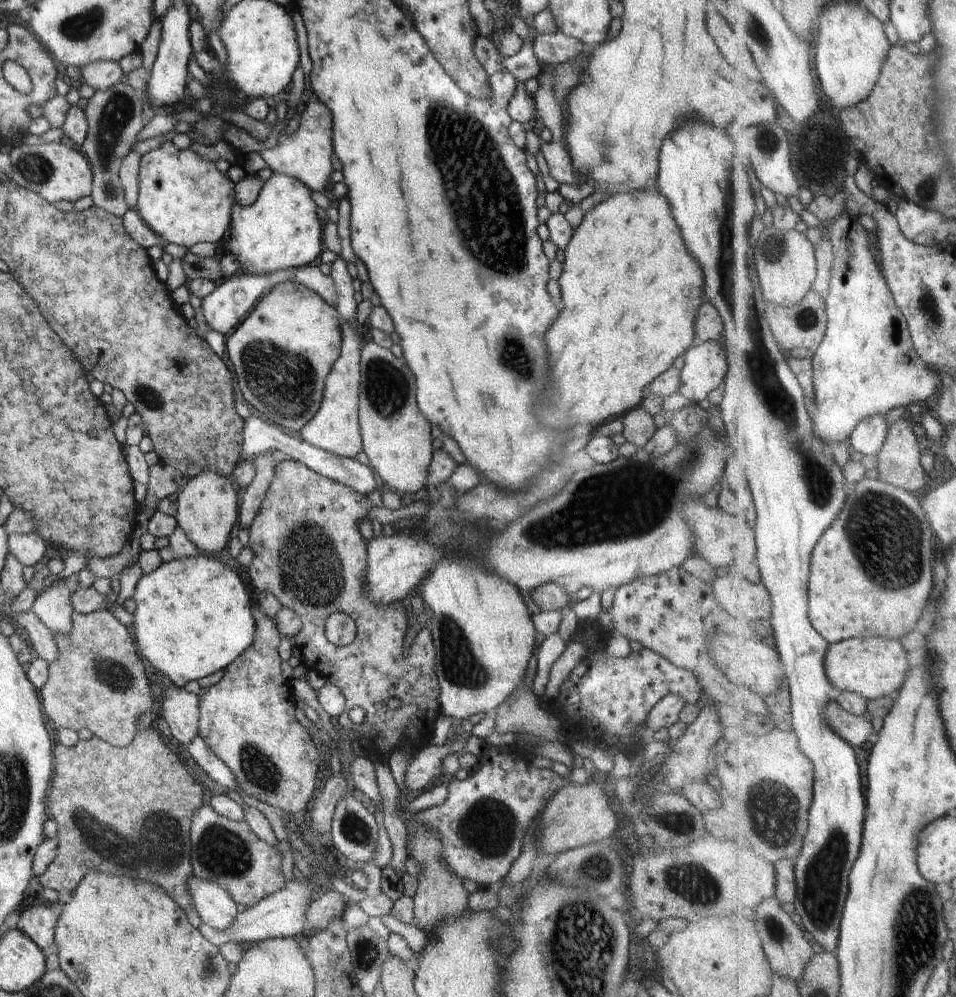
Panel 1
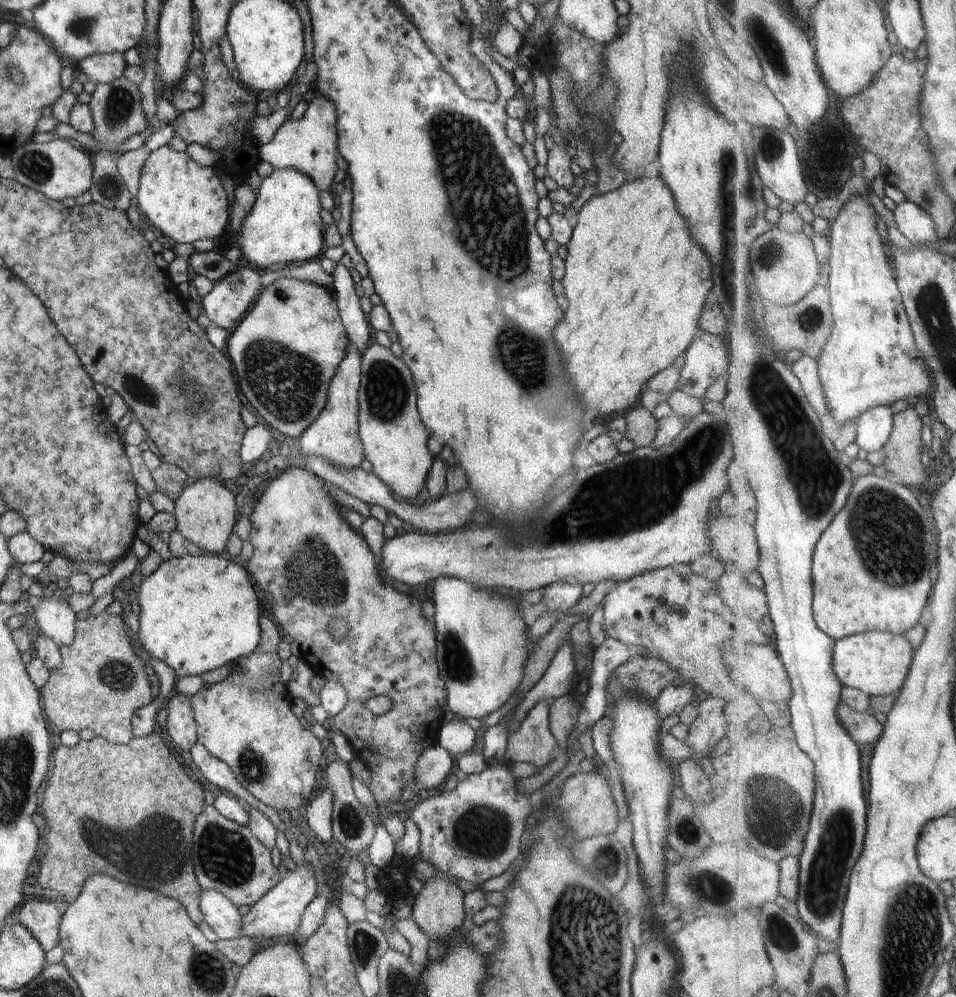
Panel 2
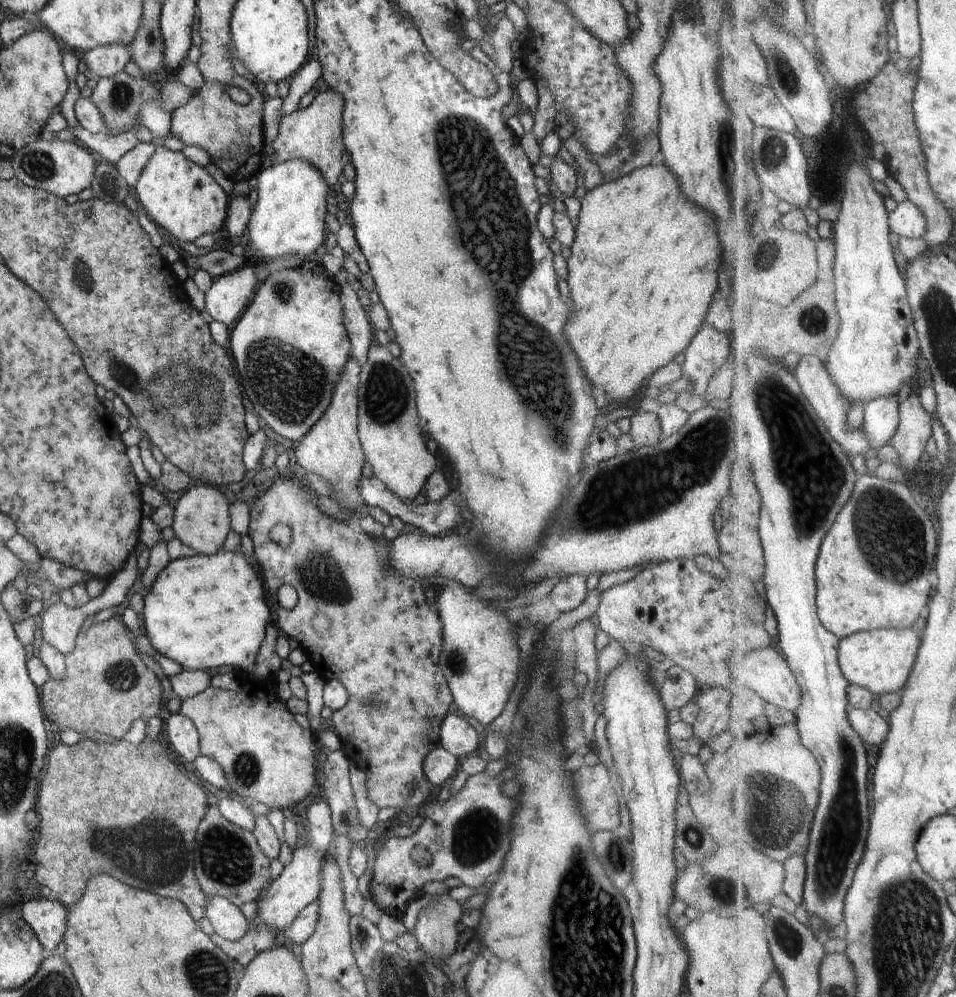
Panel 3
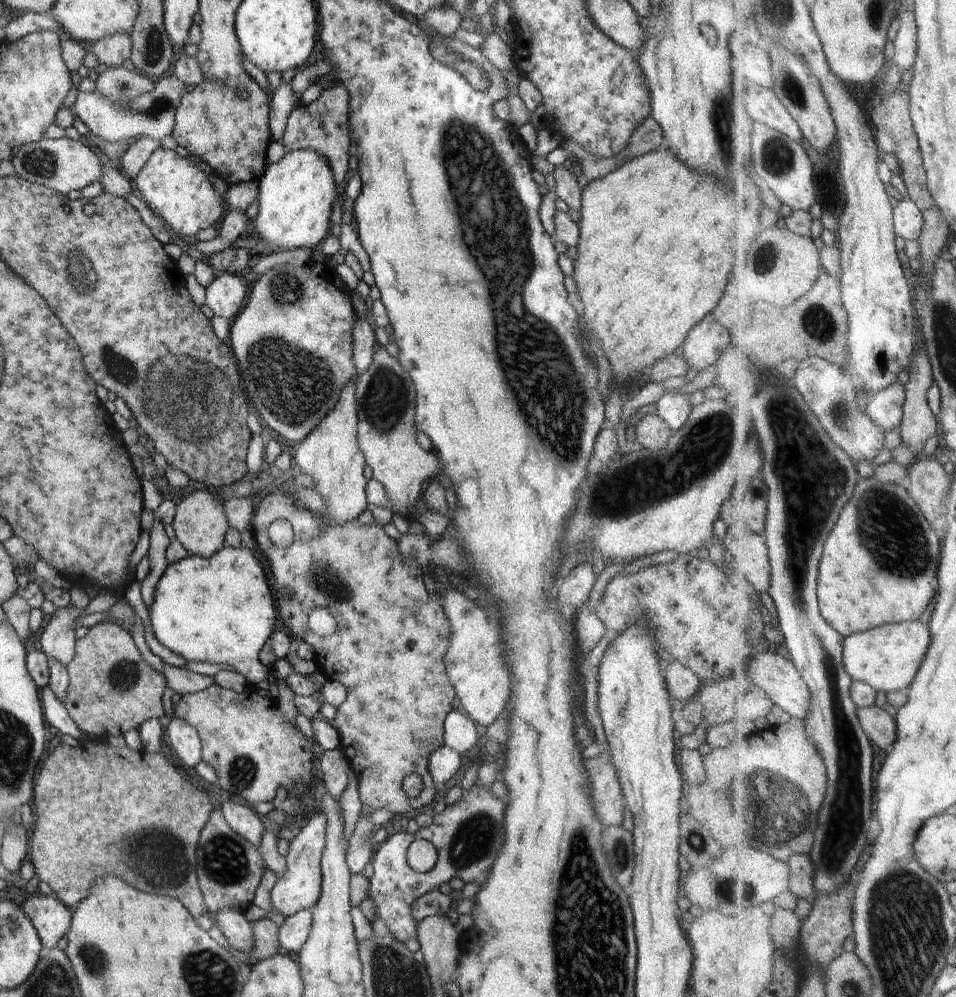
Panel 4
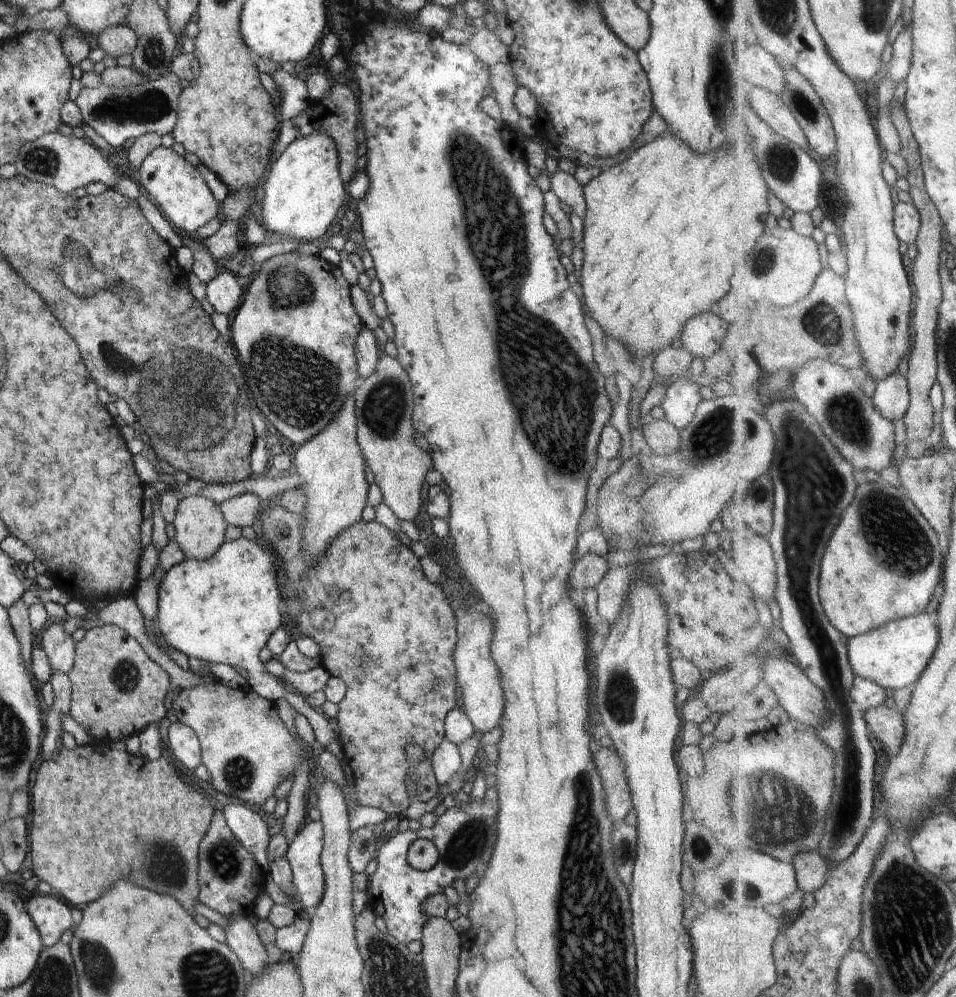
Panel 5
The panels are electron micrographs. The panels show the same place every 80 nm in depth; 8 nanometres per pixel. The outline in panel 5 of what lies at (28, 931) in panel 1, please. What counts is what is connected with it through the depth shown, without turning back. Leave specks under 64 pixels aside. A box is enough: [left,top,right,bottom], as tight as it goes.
[24,893,74,947]

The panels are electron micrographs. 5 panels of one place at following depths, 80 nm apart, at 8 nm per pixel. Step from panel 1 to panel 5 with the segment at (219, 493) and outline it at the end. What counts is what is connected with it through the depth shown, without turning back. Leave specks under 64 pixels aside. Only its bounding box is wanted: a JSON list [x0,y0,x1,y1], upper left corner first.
[174,495,229,560]

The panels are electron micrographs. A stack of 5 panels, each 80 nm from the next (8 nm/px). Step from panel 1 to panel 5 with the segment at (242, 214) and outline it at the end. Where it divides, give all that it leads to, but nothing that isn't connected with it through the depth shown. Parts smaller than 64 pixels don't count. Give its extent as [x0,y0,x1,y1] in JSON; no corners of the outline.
[261,133,344,242]

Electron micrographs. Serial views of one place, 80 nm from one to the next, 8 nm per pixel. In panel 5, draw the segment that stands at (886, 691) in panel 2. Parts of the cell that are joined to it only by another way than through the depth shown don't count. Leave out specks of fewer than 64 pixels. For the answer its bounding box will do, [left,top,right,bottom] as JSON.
[850,614,940,692]

